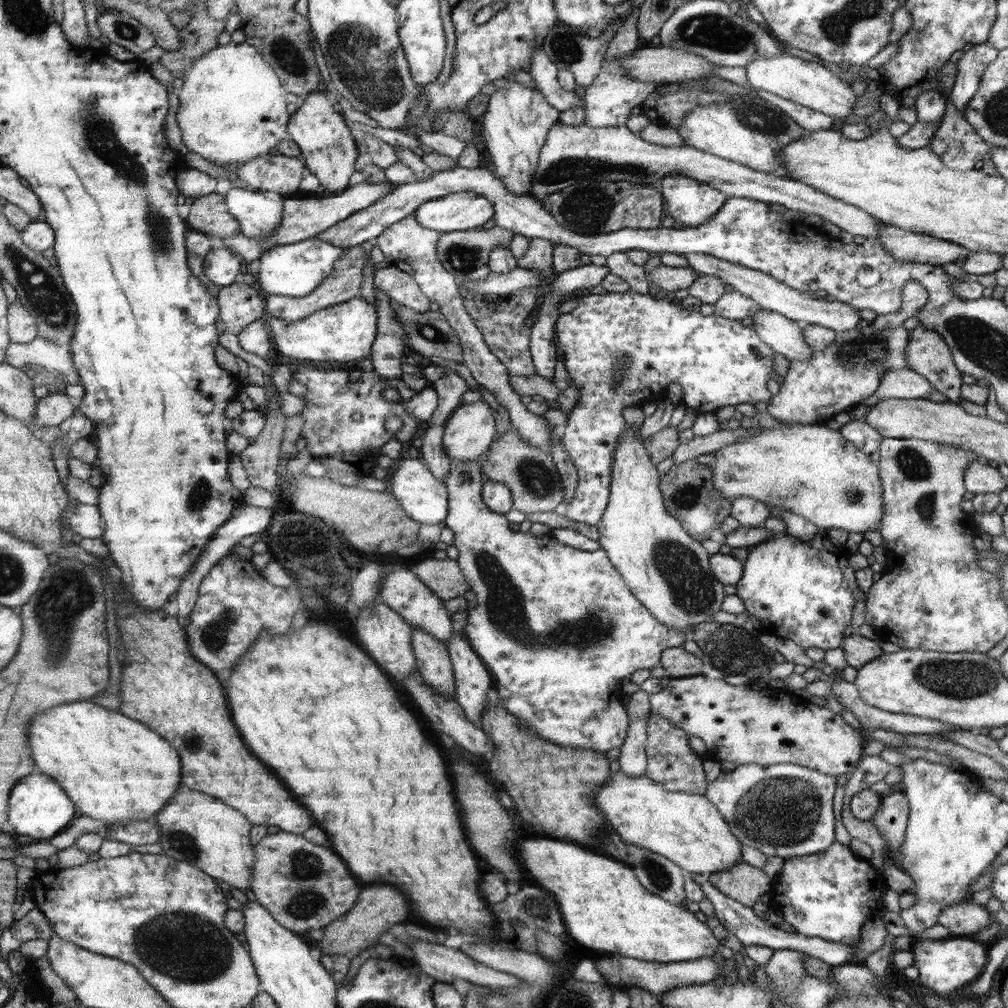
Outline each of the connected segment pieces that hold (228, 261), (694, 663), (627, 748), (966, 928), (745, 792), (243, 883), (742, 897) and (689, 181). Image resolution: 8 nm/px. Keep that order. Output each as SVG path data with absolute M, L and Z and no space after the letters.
M212 244L210 252L203 256L204 275L220 287L234 284L242 270L242 260L230 248Z
M678 646L663 651L660 662L667 670L667 676L673 679L701 675L704 660L686 651L684 646Z
M648 716L634 718L630 730L627 731L623 747L620 747L620 756L617 759L620 764L619 772L624 772L630 778L645 776L647 771L650 759L645 752L648 739L647 730Z
M972 900L962 904L950 904L939 915L939 923L950 930L952 936L974 935L996 919L986 906Z
M745 764L734 770L721 772L707 786L703 794L715 804L728 821L732 832L742 843L756 848L766 856L786 857L804 856L824 852L834 843L836 818L832 812L832 796L836 794L836 778L808 769L799 764Z
M180 786L176 791L175 798L168 804L168 808L162 808L156 814L156 820L160 828L160 846L163 852L176 860L187 861L188 864L196 865L196 868L203 869L208 876L224 880L231 887L239 888L241 891L251 894L250 883L252 883L252 871L255 870L254 842L251 840L251 821L241 813L239 809L232 808L218 797L210 796L208 793L198 792L187 786Z
M744 862L722 870L722 872L710 873L709 880L718 890L724 892L730 898L752 907L764 892L770 888L770 878L764 870Z
M676 171L664 175L657 187L664 196L668 216L682 222L684 228L698 227L712 219L727 202L728 197L704 181L698 181Z

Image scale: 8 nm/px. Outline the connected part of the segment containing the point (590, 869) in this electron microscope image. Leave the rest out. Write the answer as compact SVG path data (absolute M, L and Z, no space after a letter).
M526 838L520 842L518 853L528 876L540 888L552 892L556 902L560 900L566 934L588 948L652 963L694 961L717 953L728 961L735 959L734 950L722 946L704 922L690 910L642 888L634 870L622 862L554 838Z

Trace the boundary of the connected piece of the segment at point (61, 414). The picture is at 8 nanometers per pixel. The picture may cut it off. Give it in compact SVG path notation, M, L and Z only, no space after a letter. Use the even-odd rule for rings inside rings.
M50 393L36 404L34 427L59 425L77 410L78 403L64 393Z

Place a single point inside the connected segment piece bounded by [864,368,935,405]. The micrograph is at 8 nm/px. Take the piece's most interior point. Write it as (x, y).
(903, 383)

